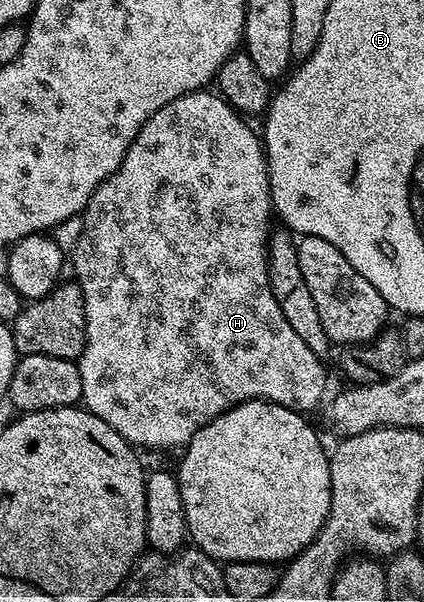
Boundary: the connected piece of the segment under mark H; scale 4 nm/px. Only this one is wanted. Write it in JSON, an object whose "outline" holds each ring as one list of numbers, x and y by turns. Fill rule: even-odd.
{"outline":[[210,89,194,90,161,107,143,125,133,144,125,152,117,172,113,172,100,184,89,200,81,217,83,231,73,246,75,251,74,281,78,282,85,300,87,339,83,354,77,359,81,372,82,405,95,414,109,428,113,428,132,447,148,446,151,450,163,450,166,446,186,447,193,435,205,424,232,410,240,402,272,402,290,410,308,412,323,398,327,390,327,374,323,371,324,359,305,348,305,340,293,332,281,304,271,291,267,275,267,239,273,229,273,207,270,193,247,194,247,178,239,174,235,163,235,118,237,111,218,93]]}

